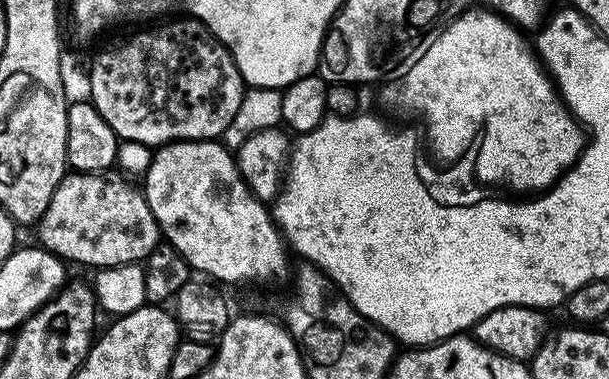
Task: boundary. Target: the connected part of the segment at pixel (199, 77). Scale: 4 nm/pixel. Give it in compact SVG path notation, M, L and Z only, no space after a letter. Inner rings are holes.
M182 17L175 19L172 23L163 23L160 27L155 27L152 31L139 31L132 39L123 39L116 47L107 47L91 63L91 95L89 102L109 121L109 129L113 129L115 136L123 143L140 143L152 149L158 149L165 143L174 143L180 139L213 139L218 140L224 129L233 121L237 114L237 109L241 106L245 84L229 49L211 32L205 24L200 23L198 19Z

